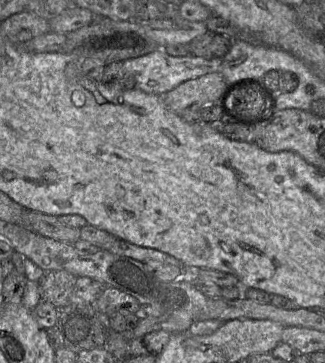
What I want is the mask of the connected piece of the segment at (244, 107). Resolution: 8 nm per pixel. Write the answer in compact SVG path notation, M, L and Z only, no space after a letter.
M241 85L226 98L225 107L242 120L258 118L267 113L271 100L260 86Z

